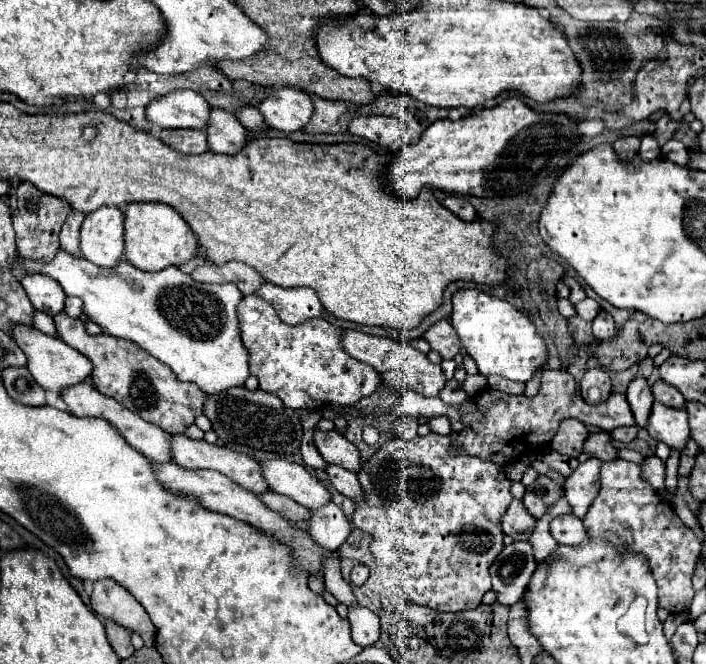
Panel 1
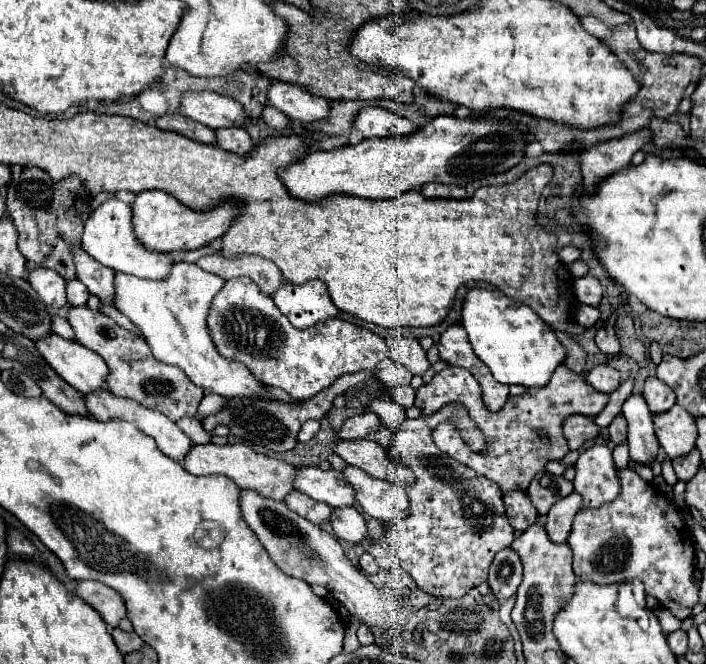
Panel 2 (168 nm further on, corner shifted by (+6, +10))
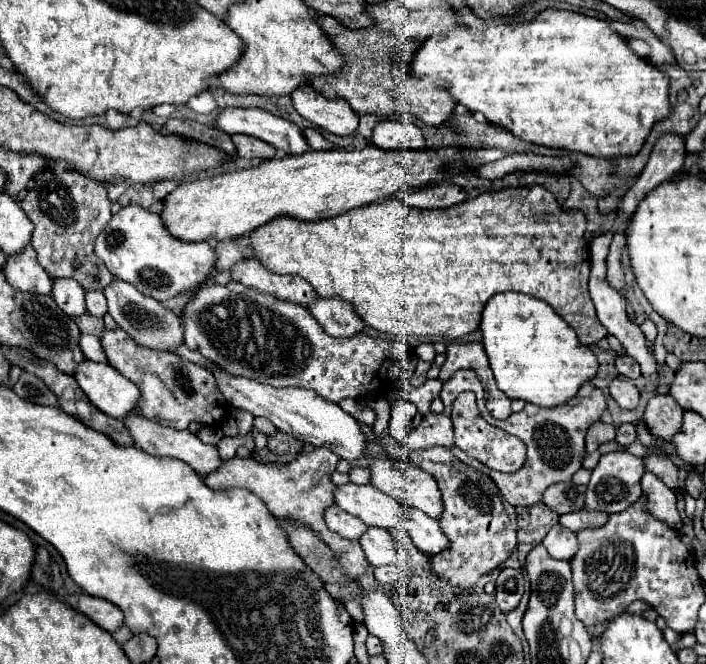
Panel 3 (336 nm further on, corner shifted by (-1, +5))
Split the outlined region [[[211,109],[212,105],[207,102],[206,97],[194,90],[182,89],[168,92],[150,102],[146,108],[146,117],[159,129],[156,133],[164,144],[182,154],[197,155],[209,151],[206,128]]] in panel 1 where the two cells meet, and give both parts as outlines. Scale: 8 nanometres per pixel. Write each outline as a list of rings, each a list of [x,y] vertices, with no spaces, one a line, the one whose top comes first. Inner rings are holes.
[[[191,89],[174,90],[156,98],[146,108],[146,117],[157,129],[206,131],[212,105]]]
[[[159,129],[157,135],[164,144],[168,144],[182,154],[203,154],[209,151],[206,131],[194,129]]]

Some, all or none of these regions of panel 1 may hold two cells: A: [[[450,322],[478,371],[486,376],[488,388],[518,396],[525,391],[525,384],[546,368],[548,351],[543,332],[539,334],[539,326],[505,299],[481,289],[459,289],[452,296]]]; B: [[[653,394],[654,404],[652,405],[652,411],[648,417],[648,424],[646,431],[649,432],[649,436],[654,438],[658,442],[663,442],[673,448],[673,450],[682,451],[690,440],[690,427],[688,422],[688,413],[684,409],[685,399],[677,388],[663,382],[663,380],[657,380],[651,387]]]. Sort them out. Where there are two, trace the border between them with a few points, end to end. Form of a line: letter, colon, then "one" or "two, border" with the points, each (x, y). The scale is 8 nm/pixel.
A: two, border (486, 376), (492, 374), (502, 375), (524, 384)
B: two, border (656, 401), (669, 407), (683, 409)

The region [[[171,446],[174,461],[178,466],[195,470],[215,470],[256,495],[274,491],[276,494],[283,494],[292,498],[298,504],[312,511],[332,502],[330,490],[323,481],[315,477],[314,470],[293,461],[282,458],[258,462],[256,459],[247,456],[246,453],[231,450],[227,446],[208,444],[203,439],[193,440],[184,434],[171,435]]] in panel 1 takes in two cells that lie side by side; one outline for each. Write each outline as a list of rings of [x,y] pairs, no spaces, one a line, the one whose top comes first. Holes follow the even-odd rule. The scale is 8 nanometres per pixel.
[[[184,434],[171,435],[171,446],[174,461],[182,468],[195,470],[215,470],[230,480],[236,482],[242,488],[254,492],[256,495],[272,491],[267,479],[263,476],[261,464],[256,459],[247,456],[247,454],[231,450],[229,447],[218,446],[217,444],[208,444],[205,440],[193,440]]]
[[[287,459],[260,462],[263,476],[276,494],[283,494],[298,504],[315,511],[332,502],[325,483],[315,477],[314,470]]]

